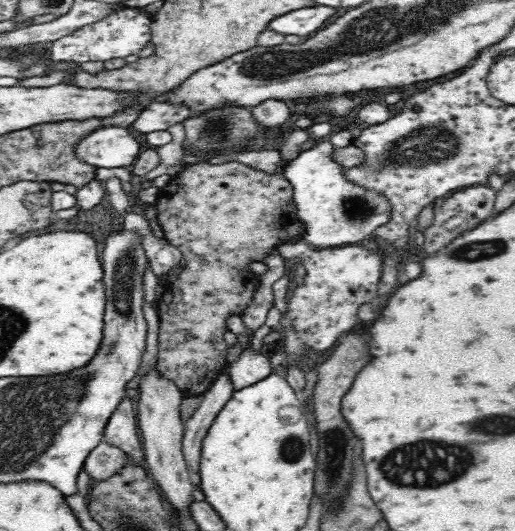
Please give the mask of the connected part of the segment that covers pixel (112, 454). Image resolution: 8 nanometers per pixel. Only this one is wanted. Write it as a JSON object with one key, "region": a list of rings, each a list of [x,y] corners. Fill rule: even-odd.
{"region":[[[102,440],[89,453],[84,462],[84,469],[93,482],[98,482],[107,480],[119,472],[121,467],[127,465],[129,465],[127,455],[120,448]]]}

